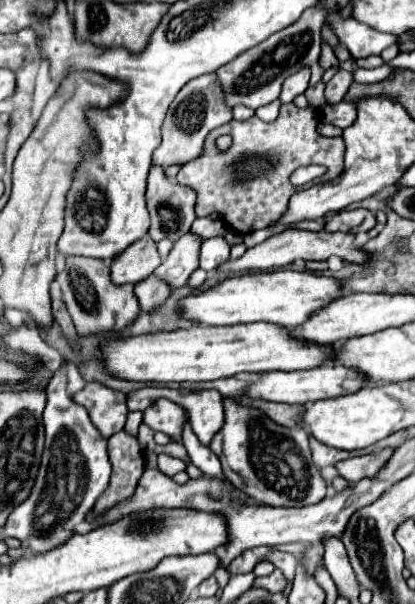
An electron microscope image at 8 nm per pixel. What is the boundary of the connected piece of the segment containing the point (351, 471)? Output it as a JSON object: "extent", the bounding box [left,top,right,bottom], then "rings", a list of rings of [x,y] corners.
{"extent":[335,449,395,483],"rings":[[[383,449],[377,455],[371,453],[371,455],[363,455],[363,457],[351,457],[351,459],[339,461],[335,467],[337,467],[337,471],[343,479],[347,479],[351,483],[357,483],[357,481],[367,479],[367,477],[377,477],[379,471],[391,459],[393,451],[395,449]]]}

